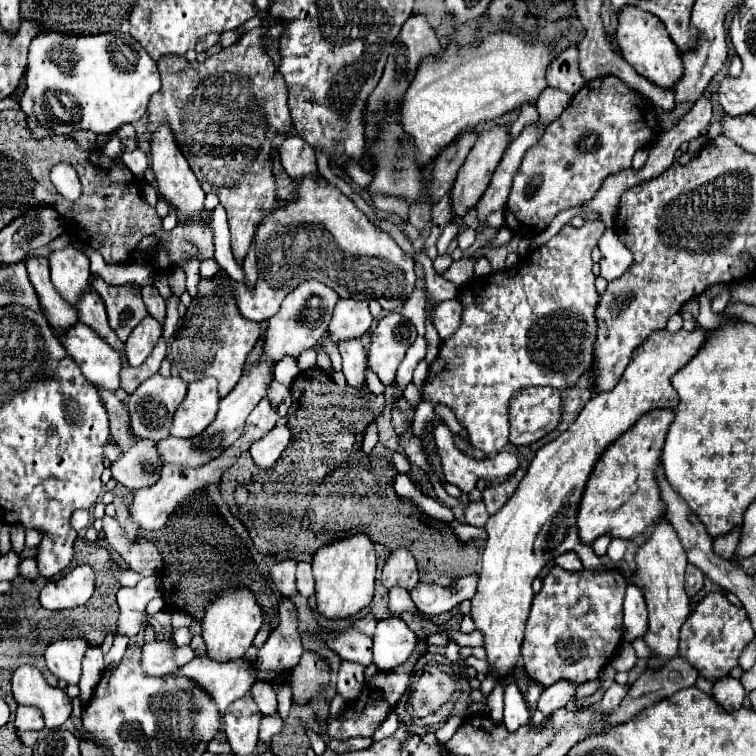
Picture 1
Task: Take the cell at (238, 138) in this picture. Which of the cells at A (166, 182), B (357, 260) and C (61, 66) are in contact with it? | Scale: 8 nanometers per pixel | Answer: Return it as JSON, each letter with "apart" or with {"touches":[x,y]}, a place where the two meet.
{"A":{"touches":[182,155]},"B":{"touches":[262,219]},"C":{"touches":[160,86]}}

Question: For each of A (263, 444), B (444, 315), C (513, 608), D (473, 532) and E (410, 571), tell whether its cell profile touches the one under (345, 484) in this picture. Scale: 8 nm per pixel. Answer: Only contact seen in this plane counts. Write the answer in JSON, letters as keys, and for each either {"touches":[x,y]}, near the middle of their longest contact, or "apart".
{"A":{"touches":[277,459]},"B":"apart","C":{"touches":[478,564]},"D":{"touches":[457,537]},"E":{"touches":[414,559]}}

